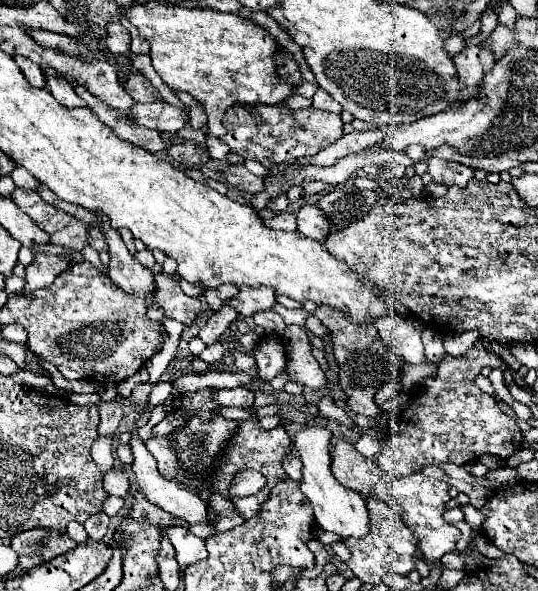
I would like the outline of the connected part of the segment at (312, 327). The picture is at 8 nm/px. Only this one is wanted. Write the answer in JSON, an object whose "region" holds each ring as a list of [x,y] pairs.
{"region":[[[310,316],[308,320],[306,320],[306,328],[314,334],[314,336],[320,336],[320,338],[326,338],[326,336],[330,336],[330,330],[316,318],[316,316]]]}

